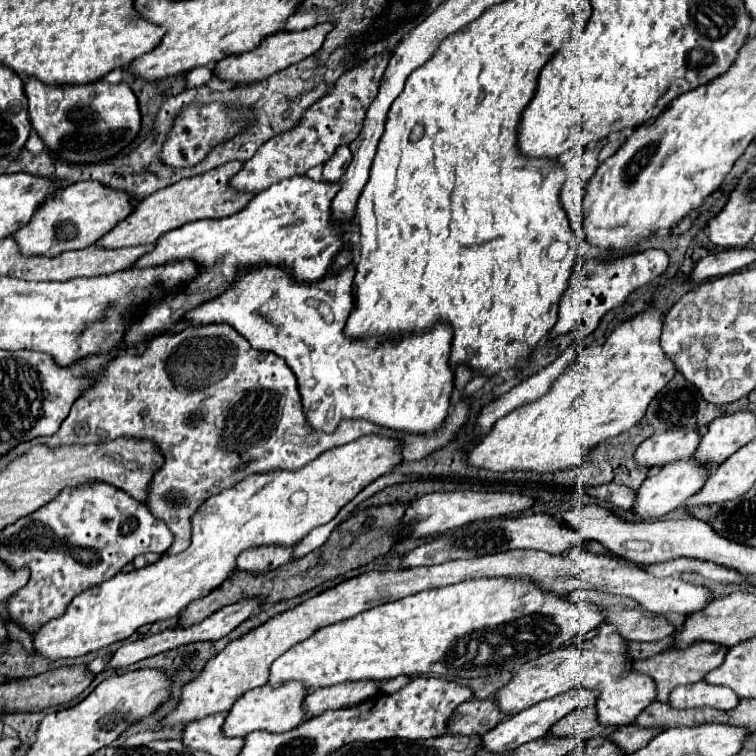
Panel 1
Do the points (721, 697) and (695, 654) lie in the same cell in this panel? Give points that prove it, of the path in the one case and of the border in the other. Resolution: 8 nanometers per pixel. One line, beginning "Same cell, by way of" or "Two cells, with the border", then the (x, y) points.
Two cells, with the border (668, 703), (669, 696), (675, 688), (678, 688), (679, 686), (685, 684), (694, 684), (695, 682), (704, 681)

